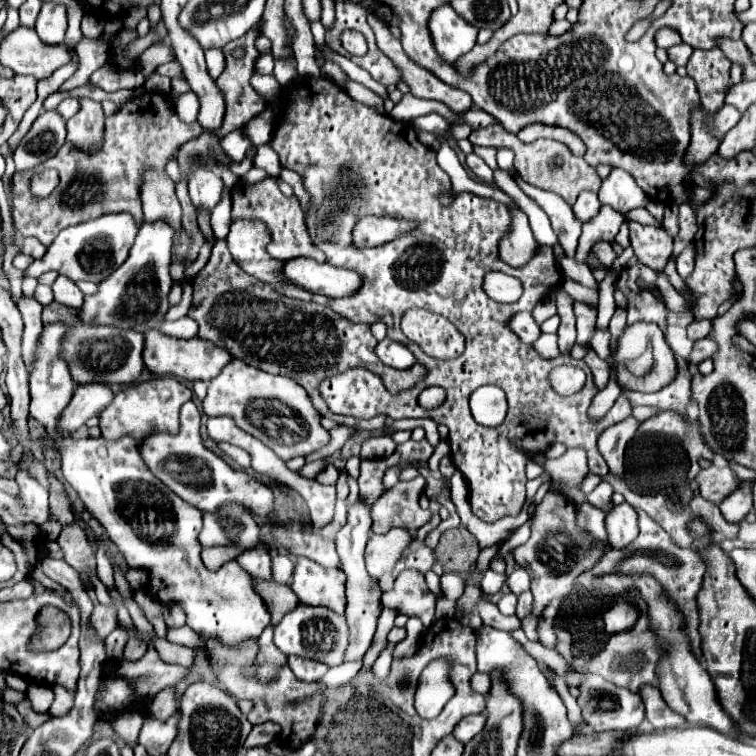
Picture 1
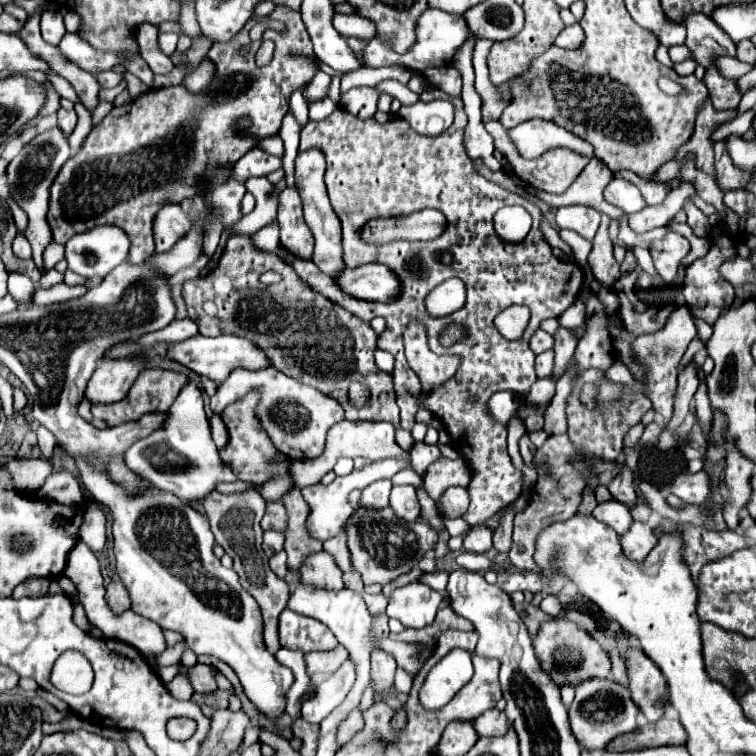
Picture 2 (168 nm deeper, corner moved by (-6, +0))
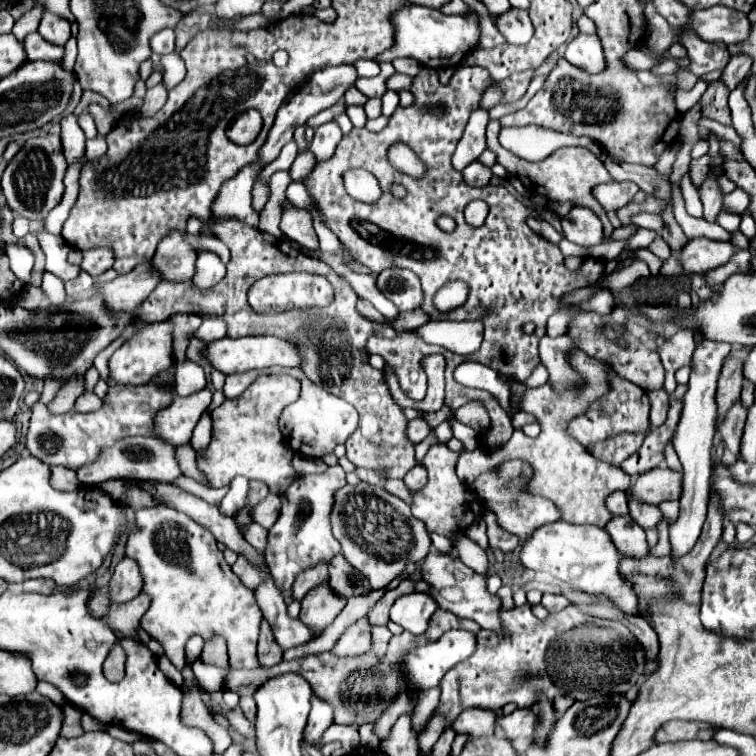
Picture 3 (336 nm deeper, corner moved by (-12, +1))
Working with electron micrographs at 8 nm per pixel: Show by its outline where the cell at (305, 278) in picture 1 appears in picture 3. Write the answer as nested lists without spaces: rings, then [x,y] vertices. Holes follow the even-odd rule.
[[[388,268],[376,276],[376,286],[400,310],[414,310],[422,302],[420,280],[414,272],[402,268]]]

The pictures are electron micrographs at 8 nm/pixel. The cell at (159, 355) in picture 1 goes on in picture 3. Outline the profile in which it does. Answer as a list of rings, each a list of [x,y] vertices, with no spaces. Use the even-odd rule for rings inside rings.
[[[254,336],[254,338],[222,338],[216,342],[210,342],[204,348],[204,356],[208,362],[220,370],[222,374],[236,374],[236,372],[248,372],[254,368],[270,368],[270,366],[284,366],[284,368],[298,368],[300,356],[294,344],[284,342],[276,336]]]

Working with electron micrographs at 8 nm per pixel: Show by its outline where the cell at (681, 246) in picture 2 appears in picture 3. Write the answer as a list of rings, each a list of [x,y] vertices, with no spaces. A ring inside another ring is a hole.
[[[692,238],[680,250],[680,264],[686,272],[702,274],[714,266],[724,264],[734,254],[734,250],[736,248],[730,242]]]

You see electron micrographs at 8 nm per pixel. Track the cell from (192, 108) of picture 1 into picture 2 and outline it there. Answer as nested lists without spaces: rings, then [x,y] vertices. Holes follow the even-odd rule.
[[[206,59],[206,61],[200,63],[198,69],[194,69],[194,71],[184,79],[184,83],[186,83],[186,87],[188,87],[190,91],[202,91],[202,89],[212,81],[212,75],[214,75],[214,65]]]

